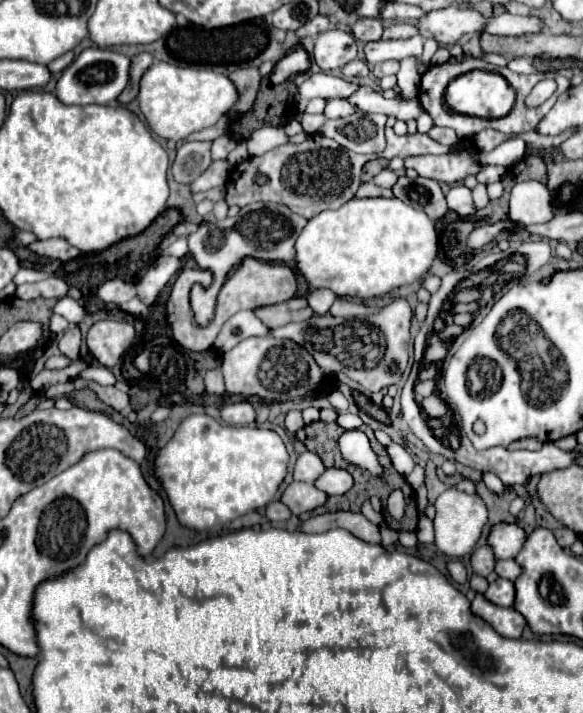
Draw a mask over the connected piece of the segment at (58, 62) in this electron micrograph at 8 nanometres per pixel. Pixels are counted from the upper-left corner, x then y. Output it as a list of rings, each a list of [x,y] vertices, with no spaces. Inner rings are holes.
[[[67,52],[67,54],[59,56],[59,58],[55,58],[53,62],[49,62],[49,70],[51,70],[53,74],[59,74],[59,72],[63,72],[71,62],[73,62],[73,52]]]

